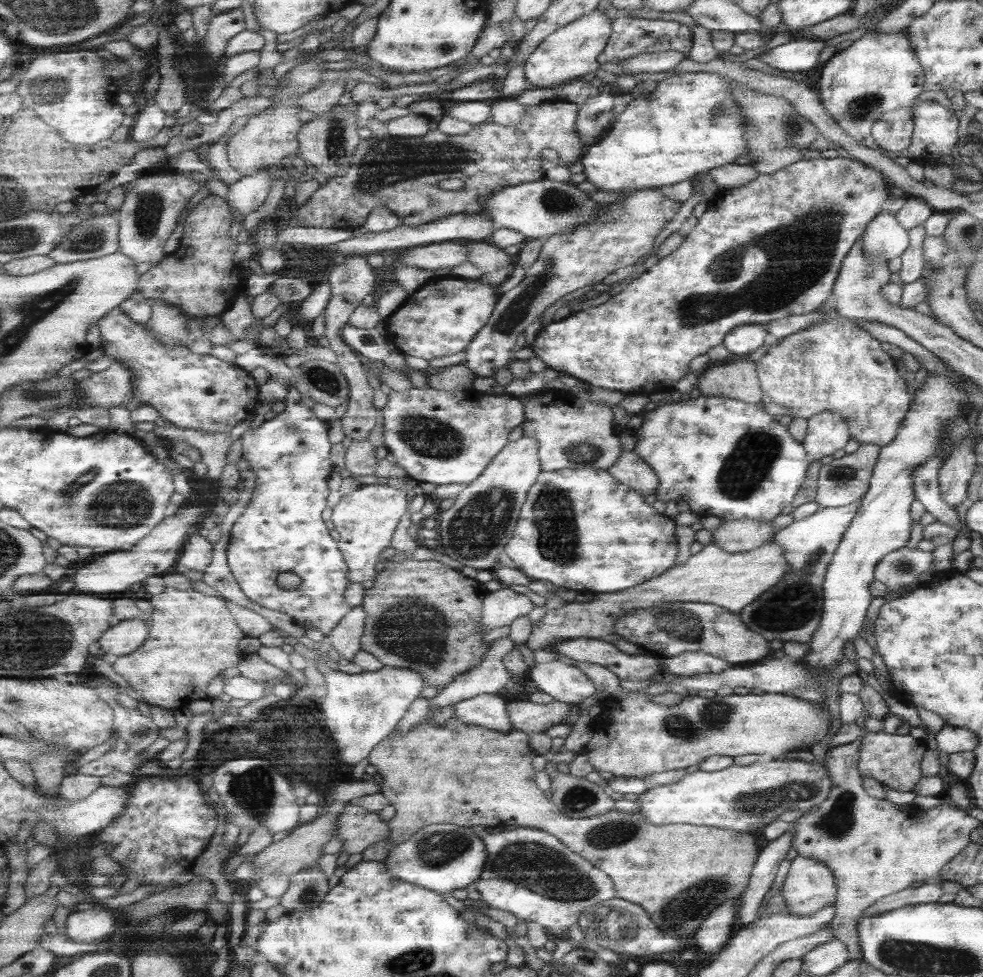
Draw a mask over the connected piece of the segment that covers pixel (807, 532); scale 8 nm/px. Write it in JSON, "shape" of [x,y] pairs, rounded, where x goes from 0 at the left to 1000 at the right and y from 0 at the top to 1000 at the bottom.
{"shape":[[[875,510],[860,518],[831,520],[827,526],[807,531],[803,538],[787,545],[784,555],[788,561],[795,562],[795,569],[803,577],[803,586],[752,626],[754,637],[762,645],[773,649],[781,657],[823,657],[835,629],[836,596],[840,581],[874,515]]]}

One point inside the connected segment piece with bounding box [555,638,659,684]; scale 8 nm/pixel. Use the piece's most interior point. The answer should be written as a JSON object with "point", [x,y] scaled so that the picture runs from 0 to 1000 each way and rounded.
{"point":[640,683]}

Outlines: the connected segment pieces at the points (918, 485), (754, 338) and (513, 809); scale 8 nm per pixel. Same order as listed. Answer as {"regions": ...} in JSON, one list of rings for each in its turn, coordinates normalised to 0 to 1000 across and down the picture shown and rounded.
{"regions":[[[[953,464],[928,483],[930,511],[937,514],[941,524],[945,524],[953,534],[976,544],[977,534],[974,525],[957,512],[954,505],[954,481],[960,469],[961,464]]],[[[760,332],[746,336],[736,347],[734,353],[748,365],[759,365],[776,353],[778,346],[776,333]]],[[[435,732],[432,738],[428,738],[425,742],[420,744],[413,752],[403,753],[401,749],[396,752],[392,757],[389,757],[374,774],[375,781],[383,785],[385,792],[390,796],[388,801],[388,811],[396,818],[398,824],[404,829],[402,837],[396,841],[398,853],[394,858],[394,861],[387,866],[377,866],[368,874],[368,881],[390,881],[395,877],[395,874],[399,872],[397,868],[400,865],[407,865],[411,863],[424,852],[429,845],[438,843],[453,843],[460,842],[467,845],[479,846],[485,845],[485,843],[491,843],[492,845],[520,845],[538,846],[543,849],[550,849],[558,851],[558,854],[566,855],[571,862],[574,862],[583,872],[590,874],[593,878],[598,879],[605,886],[610,887],[625,901],[625,906],[628,910],[628,918],[631,920],[643,923],[644,925],[652,925],[656,930],[656,933],[660,936],[660,940],[672,948],[673,954],[684,956],[685,958],[696,960],[700,956],[707,955],[717,939],[734,923],[739,921],[749,921],[753,918],[753,915],[758,911],[761,904],[761,899],[768,882],[771,877],[770,864],[768,858],[762,854],[762,852],[750,852],[747,850],[736,850],[725,847],[722,845],[707,845],[698,843],[678,843],[678,844],[665,844],[664,842],[656,840],[656,835],[652,833],[636,833],[630,831],[630,829],[624,829],[611,834],[599,836],[599,837],[582,837],[579,834],[575,834],[567,828],[563,823],[563,820],[556,817],[552,812],[552,809],[544,802],[544,786],[542,786],[542,776],[544,776],[545,769],[541,767],[541,760],[539,752],[530,748],[520,748],[519,750],[508,749],[504,747],[497,747],[490,743],[477,743],[469,739],[464,733],[461,733],[455,737],[451,742],[445,744],[440,737],[439,732]]]]}

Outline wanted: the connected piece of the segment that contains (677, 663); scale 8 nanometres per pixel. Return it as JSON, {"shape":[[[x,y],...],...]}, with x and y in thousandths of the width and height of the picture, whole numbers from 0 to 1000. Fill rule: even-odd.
{"shape":[[[713,666],[693,668],[688,672],[678,672],[673,679],[677,686],[673,689],[681,691],[703,693],[709,690],[729,690],[739,686],[742,681],[732,673],[717,669]]]}

